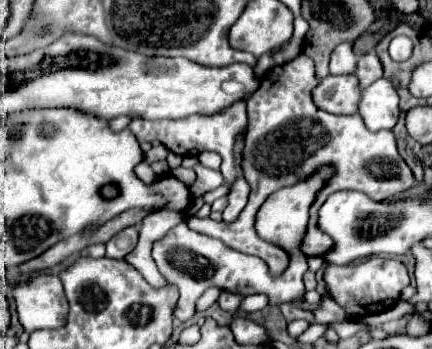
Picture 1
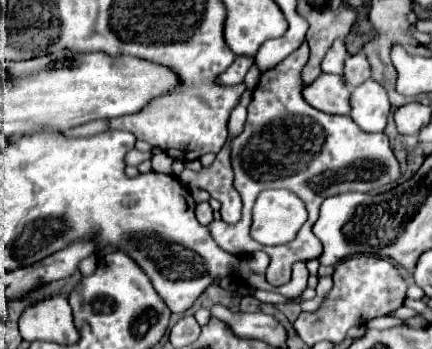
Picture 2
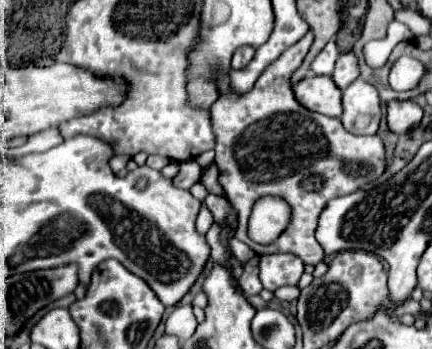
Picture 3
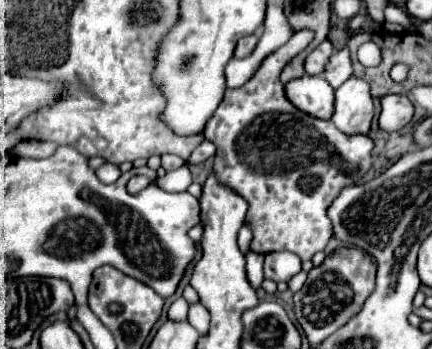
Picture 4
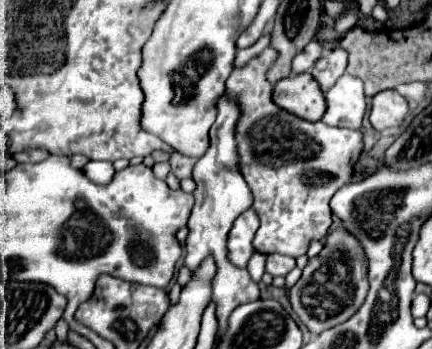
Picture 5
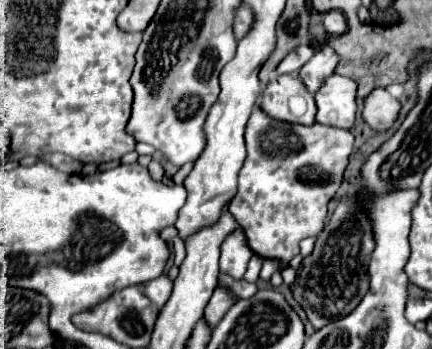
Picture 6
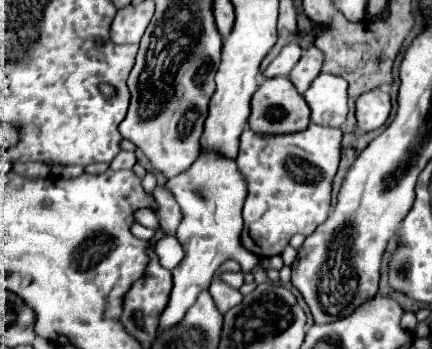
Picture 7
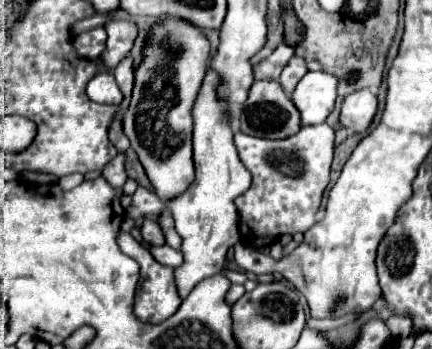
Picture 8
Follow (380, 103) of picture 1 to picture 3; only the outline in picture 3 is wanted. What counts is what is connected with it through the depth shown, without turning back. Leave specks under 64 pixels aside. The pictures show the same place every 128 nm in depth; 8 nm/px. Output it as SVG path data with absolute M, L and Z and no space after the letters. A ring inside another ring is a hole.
M354 80L346 90L344 90L344 114L340 116L344 128L352 134L376 134L382 110L380 110L380 98L378 90L364 82L364 80Z

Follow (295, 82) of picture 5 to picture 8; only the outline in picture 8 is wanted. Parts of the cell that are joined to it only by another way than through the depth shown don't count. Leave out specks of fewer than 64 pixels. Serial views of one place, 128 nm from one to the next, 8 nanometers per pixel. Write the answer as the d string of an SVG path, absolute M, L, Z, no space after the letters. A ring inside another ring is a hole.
M276 80L254 82L248 100L240 108L240 130L256 138L288 138L300 130L300 112L292 104L290 96L280 88Z

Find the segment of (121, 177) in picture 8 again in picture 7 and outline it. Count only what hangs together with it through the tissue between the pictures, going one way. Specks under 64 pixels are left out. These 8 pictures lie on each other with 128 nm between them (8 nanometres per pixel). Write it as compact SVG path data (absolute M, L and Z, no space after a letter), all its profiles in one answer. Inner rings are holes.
M122 150L122 152L112 160L110 168L112 168L112 170L122 170L122 168L132 168L134 164L136 164L136 154Z

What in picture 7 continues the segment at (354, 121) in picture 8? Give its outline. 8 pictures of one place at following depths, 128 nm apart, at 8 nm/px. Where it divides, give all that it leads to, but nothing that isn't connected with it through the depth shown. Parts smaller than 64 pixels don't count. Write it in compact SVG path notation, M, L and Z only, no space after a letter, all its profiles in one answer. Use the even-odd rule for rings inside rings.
M370 90L366 94L362 94L356 102L356 120L358 120L358 126L364 130L364 132L370 132L370 130L376 130L380 128L388 116L390 116L390 110L392 110L392 102L390 102L390 96L382 90Z

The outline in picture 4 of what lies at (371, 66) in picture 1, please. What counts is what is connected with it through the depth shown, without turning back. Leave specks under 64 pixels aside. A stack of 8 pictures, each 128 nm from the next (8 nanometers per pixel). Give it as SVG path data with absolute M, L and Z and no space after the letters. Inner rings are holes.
M348 48L336 52L336 54L330 58L330 62L326 64L326 70L324 70L322 76L328 80L328 84L330 84L332 88L342 86L342 84L352 76L352 60L350 60Z

